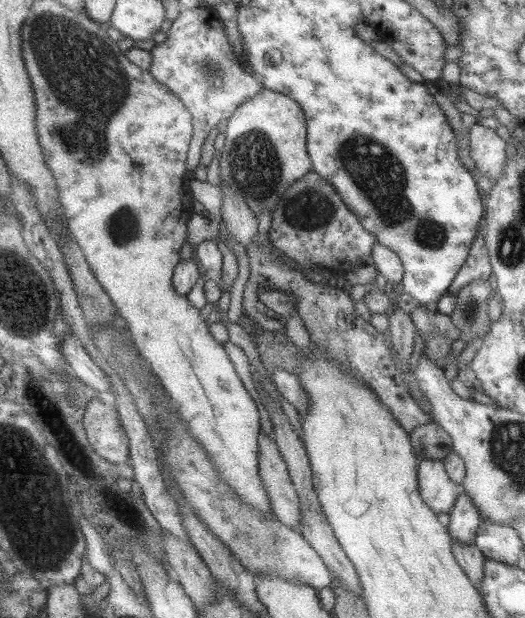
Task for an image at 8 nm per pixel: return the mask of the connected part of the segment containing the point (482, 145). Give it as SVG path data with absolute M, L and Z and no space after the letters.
M477 122L469 128L470 156L477 172L481 172L486 180L492 182L501 176L507 161L504 146L504 139L498 137L494 129Z

